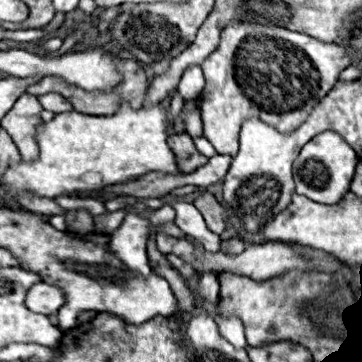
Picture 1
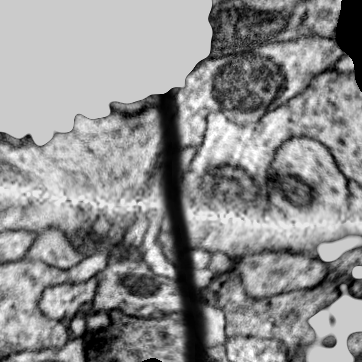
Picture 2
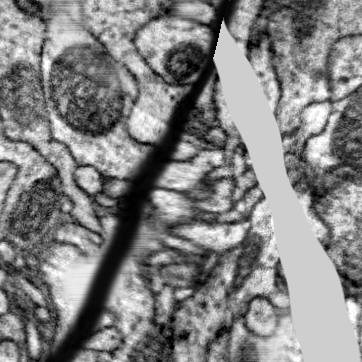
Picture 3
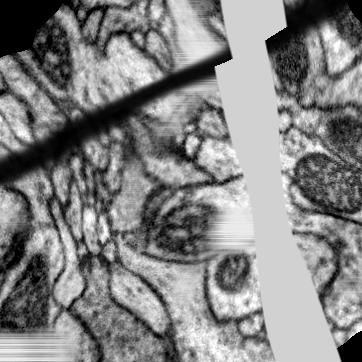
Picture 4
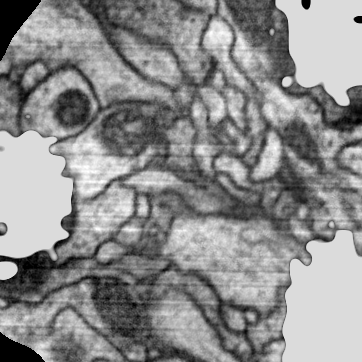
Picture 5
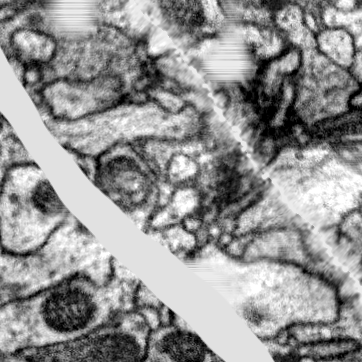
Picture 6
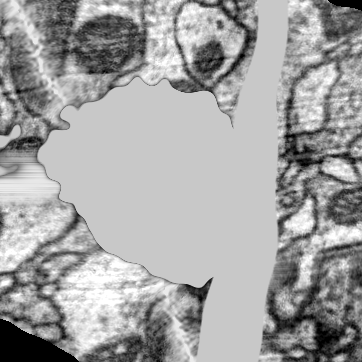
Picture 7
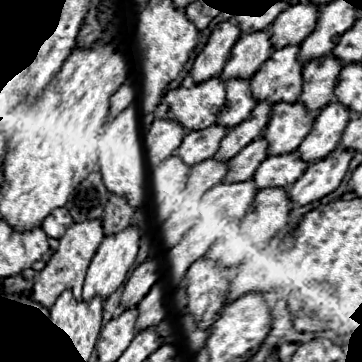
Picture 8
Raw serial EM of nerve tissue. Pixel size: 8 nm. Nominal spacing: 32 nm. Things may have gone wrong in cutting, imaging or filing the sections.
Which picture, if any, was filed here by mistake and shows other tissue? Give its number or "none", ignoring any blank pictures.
8

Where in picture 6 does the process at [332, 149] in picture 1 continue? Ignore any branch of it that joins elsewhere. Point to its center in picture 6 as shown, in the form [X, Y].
[34, 199]

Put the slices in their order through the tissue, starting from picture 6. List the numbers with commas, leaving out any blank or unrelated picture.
6, 7, 2, 4, 5, 3, 1

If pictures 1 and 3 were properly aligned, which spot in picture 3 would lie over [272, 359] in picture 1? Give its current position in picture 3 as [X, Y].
[347, 75]

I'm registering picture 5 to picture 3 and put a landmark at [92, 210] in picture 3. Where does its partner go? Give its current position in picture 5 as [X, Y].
[145, 259]

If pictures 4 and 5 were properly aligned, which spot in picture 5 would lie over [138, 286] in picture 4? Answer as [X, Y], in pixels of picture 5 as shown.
[147, 67]

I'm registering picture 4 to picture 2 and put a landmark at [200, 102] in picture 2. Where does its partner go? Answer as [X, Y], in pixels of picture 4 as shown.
[287, 158]

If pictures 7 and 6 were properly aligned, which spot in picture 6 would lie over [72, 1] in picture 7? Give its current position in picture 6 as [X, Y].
[43, 349]

